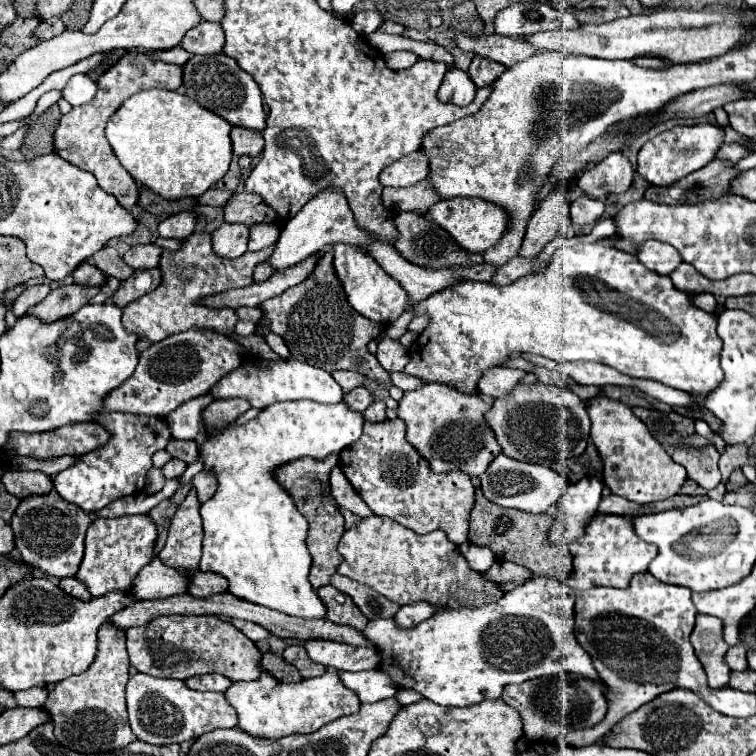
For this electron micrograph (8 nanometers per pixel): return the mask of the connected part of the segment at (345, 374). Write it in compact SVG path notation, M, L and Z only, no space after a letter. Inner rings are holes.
M339 370L339 372L333 372L331 376L341 384L343 392L347 392L355 386L363 386L363 376L357 372L351 372L351 370Z

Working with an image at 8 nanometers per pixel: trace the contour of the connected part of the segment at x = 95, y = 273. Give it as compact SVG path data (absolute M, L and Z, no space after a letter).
M83 262L73 272L73 280L75 280L75 284L81 284L81 286L97 286L97 288L103 288L105 282L107 282L107 276L99 268Z

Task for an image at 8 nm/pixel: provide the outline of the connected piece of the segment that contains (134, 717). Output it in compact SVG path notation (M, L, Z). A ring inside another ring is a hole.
M133 674L127 682L127 708L133 734L147 744L181 744L217 728L235 728L237 712L221 692L189 690L181 680Z

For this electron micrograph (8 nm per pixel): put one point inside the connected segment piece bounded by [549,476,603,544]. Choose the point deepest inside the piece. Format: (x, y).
(580, 502)

